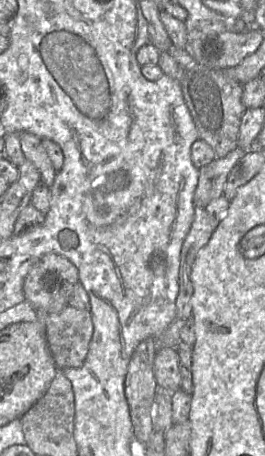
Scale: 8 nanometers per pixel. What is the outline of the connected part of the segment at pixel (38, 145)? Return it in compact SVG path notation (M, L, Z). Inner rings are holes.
M28 132L20 135L20 144L27 160L32 162L40 174L40 184L51 187L54 183L57 171L42 145L42 139Z

